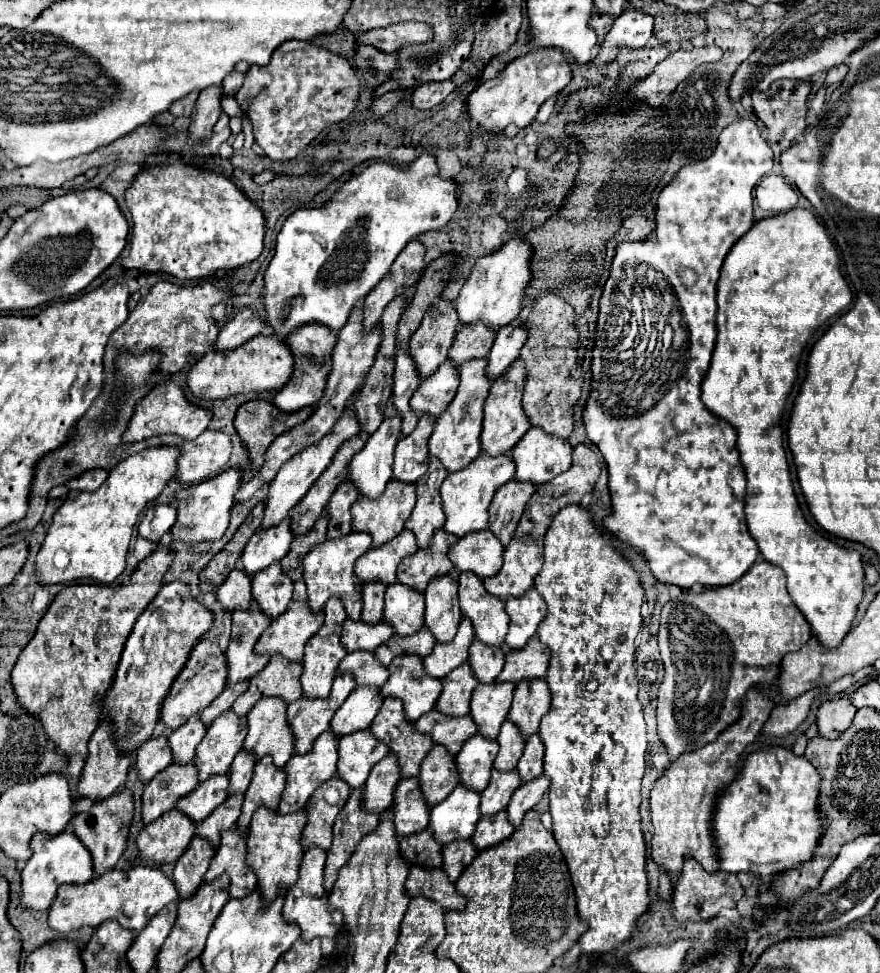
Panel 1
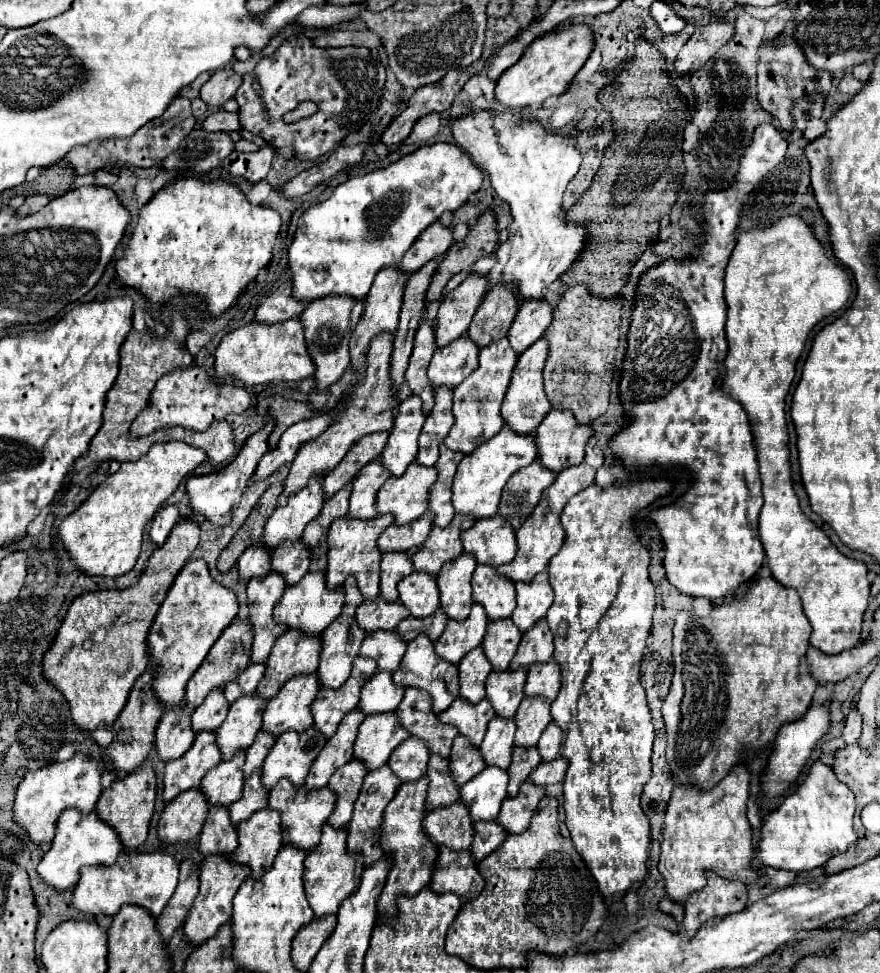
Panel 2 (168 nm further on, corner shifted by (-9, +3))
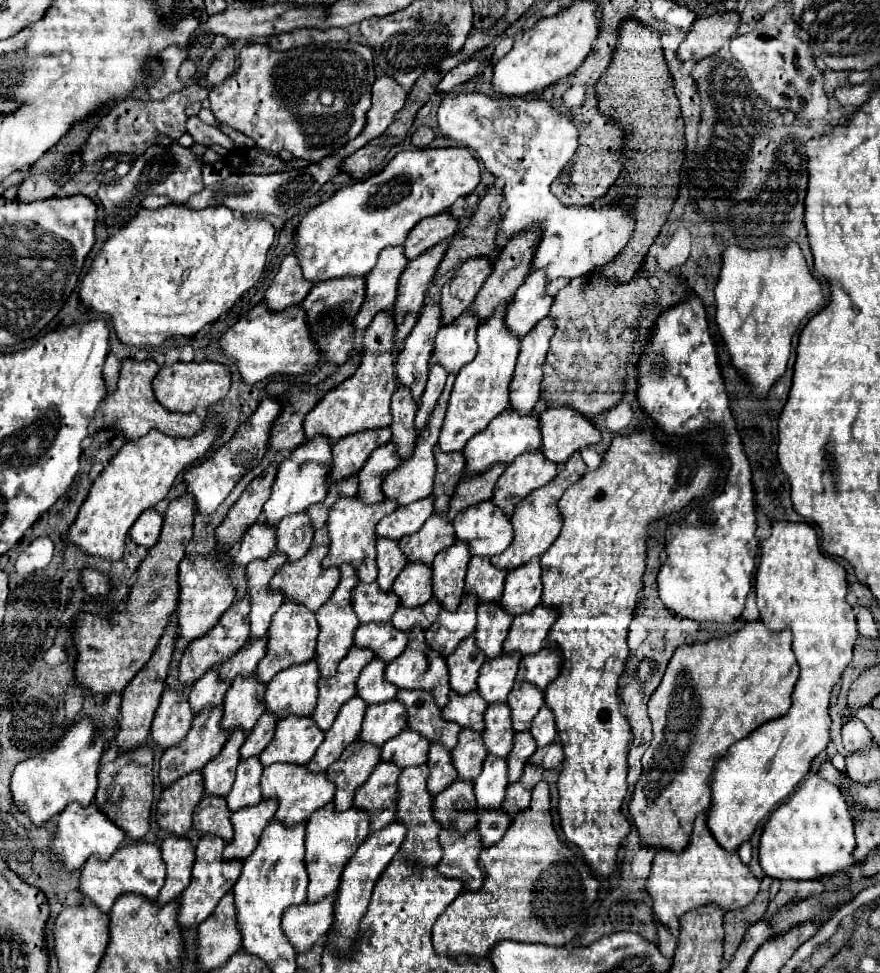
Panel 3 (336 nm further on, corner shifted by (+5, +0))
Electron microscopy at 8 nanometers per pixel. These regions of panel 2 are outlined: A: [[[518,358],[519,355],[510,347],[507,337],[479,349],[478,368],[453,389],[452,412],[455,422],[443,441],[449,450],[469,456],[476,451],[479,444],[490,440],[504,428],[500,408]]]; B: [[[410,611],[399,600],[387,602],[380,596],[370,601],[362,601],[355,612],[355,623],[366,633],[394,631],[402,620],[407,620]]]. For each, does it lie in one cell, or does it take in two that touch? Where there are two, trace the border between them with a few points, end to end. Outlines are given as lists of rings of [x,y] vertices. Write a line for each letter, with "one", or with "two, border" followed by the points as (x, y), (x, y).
A: one
B: one

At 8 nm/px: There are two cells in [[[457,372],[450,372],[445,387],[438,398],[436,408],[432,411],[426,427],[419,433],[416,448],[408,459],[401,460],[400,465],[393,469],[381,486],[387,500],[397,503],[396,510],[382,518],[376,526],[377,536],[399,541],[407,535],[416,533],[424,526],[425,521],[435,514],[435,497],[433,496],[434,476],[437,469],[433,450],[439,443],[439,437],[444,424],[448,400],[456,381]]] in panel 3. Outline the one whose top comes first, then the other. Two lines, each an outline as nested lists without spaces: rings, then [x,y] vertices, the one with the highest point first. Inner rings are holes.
[[[450,372],[445,383],[445,387],[438,398],[436,408],[432,411],[426,427],[423,427],[422,433],[419,433],[416,448],[408,459],[401,460],[400,465],[393,469],[381,486],[384,496],[387,500],[397,503],[397,507],[405,507],[416,501],[433,496],[434,476],[437,469],[433,450],[439,443],[439,437],[444,424],[448,400],[456,381],[457,372]]]
[[[425,497],[405,507],[397,507],[393,513],[382,518],[376,526],[377,536],[399,541],[407,535],[416,533],[425,521],[435,514],[435,497]]]

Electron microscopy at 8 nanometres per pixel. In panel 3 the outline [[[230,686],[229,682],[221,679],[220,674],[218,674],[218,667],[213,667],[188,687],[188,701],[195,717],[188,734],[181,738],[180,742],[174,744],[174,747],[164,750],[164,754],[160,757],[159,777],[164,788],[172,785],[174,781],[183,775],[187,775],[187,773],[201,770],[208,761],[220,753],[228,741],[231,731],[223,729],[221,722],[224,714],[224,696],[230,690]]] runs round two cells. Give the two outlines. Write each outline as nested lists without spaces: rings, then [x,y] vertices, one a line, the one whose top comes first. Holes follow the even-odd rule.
[[[213,667],[187,689],[188,701],[194,714],[206,707],[216,707],[224,702],[231,684],[221,679],[218,667]]]
[[[223,704],[200,710],[199,713],[195,714],[188,734],[181,738],[180,742],[174,744],[174,747],[164,750],[164,754],[160,757],[159,762],[159,777],[164,788],[172,785],[174,781],[177,781],[183,775],[187,775],[187,773],[192,773],[192,771],[197,771],[198,769],[201,770],[208,761],[211,761],[220,753],[222,747],[228,741],[231,732],[222,728],[223,714]]]

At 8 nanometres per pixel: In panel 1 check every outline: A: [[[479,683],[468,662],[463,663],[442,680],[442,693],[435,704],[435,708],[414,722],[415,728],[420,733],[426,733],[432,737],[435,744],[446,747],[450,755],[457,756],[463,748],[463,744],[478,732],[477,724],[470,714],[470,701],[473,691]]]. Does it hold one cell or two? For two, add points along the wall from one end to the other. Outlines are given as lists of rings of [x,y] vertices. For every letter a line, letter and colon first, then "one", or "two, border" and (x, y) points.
A: two, border (434, 710), (436, 709), (450, 717), (460, 717), (463, 714), (469, 714)

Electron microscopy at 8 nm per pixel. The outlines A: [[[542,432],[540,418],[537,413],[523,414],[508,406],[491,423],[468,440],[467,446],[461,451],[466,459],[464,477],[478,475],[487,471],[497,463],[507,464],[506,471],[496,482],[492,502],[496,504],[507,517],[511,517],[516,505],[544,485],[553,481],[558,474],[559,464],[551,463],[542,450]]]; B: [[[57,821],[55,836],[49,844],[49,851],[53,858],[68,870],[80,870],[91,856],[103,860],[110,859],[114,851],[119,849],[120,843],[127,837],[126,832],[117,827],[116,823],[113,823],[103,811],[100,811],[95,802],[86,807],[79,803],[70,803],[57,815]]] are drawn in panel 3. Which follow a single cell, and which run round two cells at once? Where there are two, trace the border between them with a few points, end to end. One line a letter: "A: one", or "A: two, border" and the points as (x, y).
A: two, border (540, 450), (536, 449), (519, 454), (508, 465)
B: one

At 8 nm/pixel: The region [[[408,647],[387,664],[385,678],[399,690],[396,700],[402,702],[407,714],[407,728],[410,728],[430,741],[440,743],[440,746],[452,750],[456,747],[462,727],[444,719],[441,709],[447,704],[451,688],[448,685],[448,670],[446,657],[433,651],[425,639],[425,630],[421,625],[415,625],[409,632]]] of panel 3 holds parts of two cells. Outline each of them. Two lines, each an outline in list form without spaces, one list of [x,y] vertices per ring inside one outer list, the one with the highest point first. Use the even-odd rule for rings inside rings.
[[[415,625],[409,632],[408,647],[396,657],[394,661],[387,664],[385,678],[395,685],[399,690],[422,690],[431,693],[436,700],[439,709],[446,706],[451,688],[448,685],[448,670],[446,657],[433,651],[425,639],[425,630],[421,625]]]
[[[398,690],[396,700],[402,702],[407,714],[407,728],[430,741],[452,750],[456,747],[462,727],[444,719],[431,693],[422,690]]]

